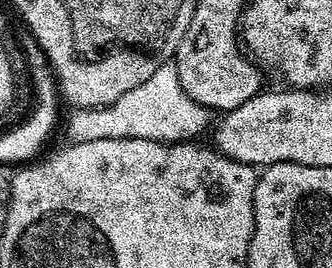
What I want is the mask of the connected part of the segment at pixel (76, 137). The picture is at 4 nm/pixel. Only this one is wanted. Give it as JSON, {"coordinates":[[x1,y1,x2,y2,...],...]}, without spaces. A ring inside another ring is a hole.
{"coordinates":[[168,62,160,66,152,76,145,78,145,82,141,82,141,86,137,86,133,90,129,90,125,94,121,94,121,98,117,98,117,102,107,104,103,108,77,108,70,113,72,116,67,120,67,140,73,144,80,144,81,142,97,142,97,138,145,138,146,140,161,140,164,142,181,142,190,138,195,138,198,132,203,132,212,123,212,113,205,107,201,106,197,102,193,102,193,98,189,98,189,94,185,94,185,90,179,84,177,78,177,70,174,63]]}

